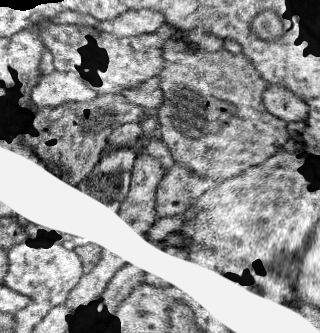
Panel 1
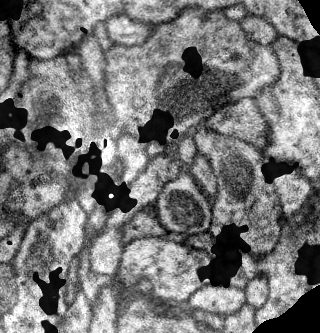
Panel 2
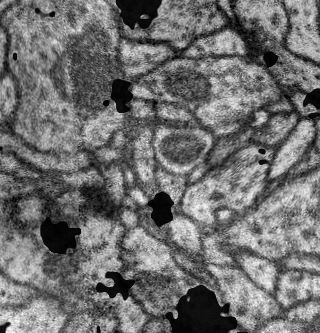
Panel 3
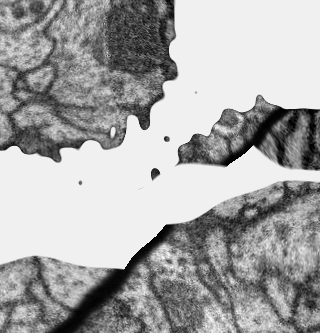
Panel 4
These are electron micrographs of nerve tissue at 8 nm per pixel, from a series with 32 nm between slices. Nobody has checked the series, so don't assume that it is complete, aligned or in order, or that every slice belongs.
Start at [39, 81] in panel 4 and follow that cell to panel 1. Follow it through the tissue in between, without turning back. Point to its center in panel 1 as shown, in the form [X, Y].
[282, 103]

